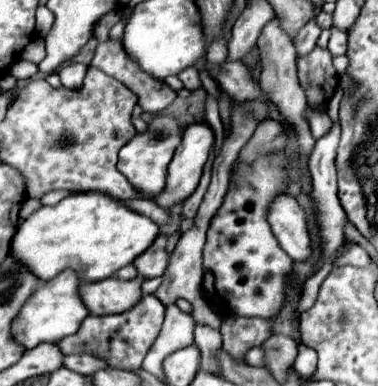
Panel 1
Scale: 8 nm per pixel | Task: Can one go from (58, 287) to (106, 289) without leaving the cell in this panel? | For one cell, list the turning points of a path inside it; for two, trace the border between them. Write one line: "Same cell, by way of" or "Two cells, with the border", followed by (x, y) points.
Two cells, with the border (82, 283), (81, 287), (79, 288), (79, 294), (82, 298), (82, 301), (84, 302), (84, 305), (86, 306), (86, 309), (88, 309), (89, 314)

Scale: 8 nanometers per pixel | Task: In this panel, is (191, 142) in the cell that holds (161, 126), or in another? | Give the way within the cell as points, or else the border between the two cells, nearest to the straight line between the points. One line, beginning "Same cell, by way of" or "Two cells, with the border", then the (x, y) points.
Two cells, with the border (154, 198), (166, 186), (168, 167), (174, 158), (178, 145), (182, 142), (184, 129)

